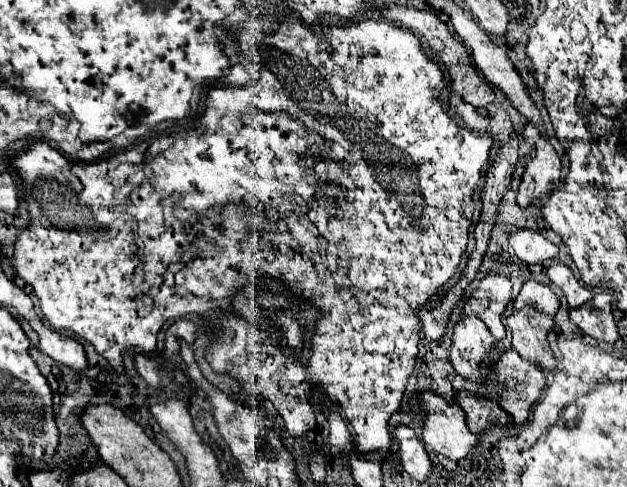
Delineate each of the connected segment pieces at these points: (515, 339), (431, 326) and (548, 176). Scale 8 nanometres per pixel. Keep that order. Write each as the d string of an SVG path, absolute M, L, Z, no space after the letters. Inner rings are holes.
M526 307L508 317L508 327L512 331L512 349L524 359L540 363L542 369L554 369L556 359L548 345L548 333L554 327L552 317Z
M462 277L462 281L458 281L458 285L454 285L446 293L446 297L440 303L440 307L420 313L420 319L422 319L422 325L424 325L424 335L430 341L436 341L436 343L442 341L444 331L446 331L448 321L450 321L450 315L452 315L456 303L458 303L458 297L462 299L462 291L464 291L464 277Z
M528 123L524 129L524 137L531 145L536 147L536 155L528 161L520 189L518 189L518 205L528 207L538 197L546 195L548 191L556 189L560 185L560 157L550 145L548 139L544 139L538 129Z

